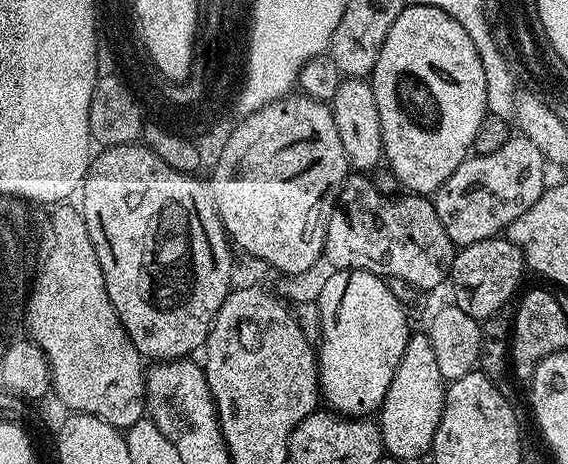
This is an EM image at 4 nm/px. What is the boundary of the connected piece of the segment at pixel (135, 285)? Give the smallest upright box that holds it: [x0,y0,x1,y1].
[81,144,233,360]

